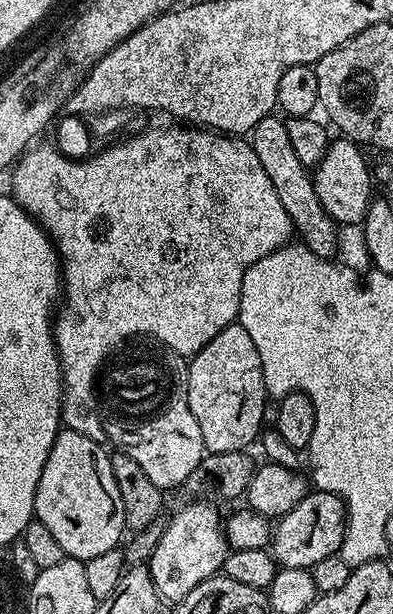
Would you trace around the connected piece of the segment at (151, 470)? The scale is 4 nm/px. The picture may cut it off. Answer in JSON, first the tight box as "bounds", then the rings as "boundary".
{"bounds":[105,398,207,490],"boundary":[[[183,398],[174,399],[156,416],[113,419],[117,420],[110,419],[105,426],[108,443],[113,443],[116,451],[127,454],[127,458],[135,458],[147,478],[162,490],[180,489],[191,470],[195,470],[207,455],[199,422],[195,422],[195,414],[191,414],[189,403]]]}

